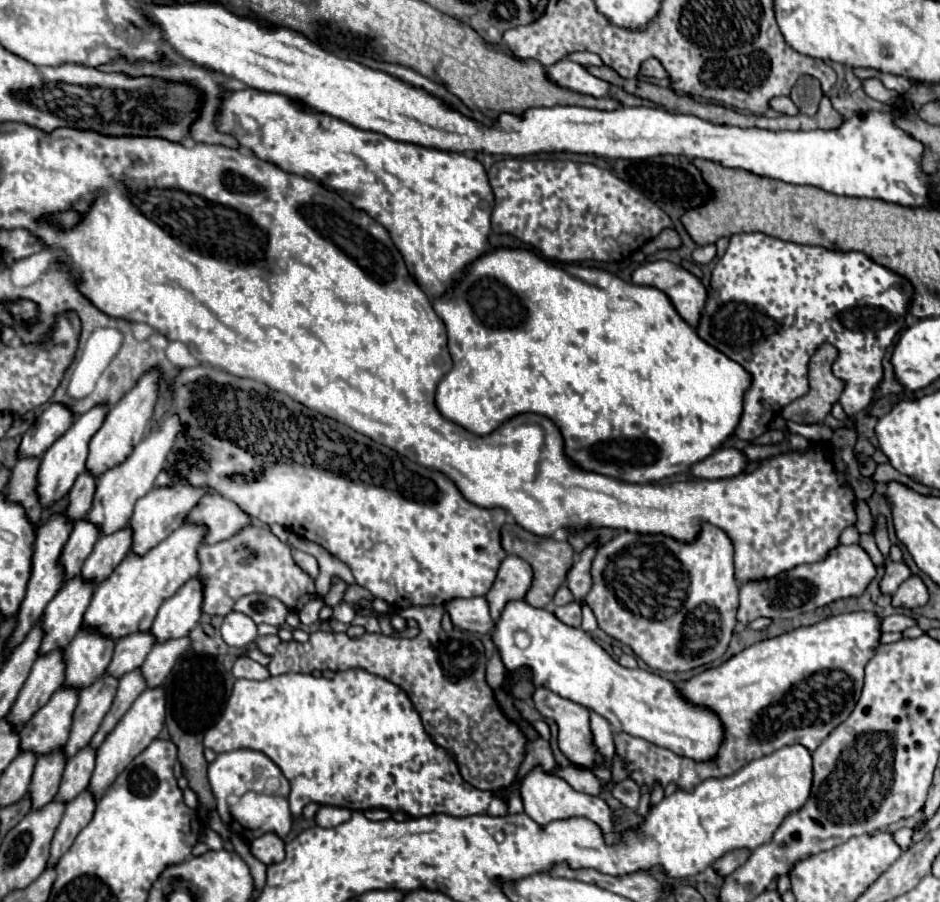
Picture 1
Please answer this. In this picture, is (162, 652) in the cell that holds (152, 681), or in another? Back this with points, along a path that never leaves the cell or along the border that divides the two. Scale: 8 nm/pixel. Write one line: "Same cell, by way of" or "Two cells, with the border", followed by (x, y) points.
Same cell, by way of (156, 679)

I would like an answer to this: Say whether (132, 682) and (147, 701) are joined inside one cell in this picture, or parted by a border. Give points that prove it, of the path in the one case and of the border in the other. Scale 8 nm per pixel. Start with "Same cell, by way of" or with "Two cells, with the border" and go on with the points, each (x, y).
Two cells, with the border (96, 748), (103, 744), (105, 737), (113, 731), (117, 723), (123, 718), (123, 715), (131, 708), (135, 699), (148, 686)

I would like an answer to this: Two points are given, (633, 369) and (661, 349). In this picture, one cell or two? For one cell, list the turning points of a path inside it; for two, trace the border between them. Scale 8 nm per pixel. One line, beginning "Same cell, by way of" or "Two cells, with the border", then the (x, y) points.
Same cell, by way of (645, 358)

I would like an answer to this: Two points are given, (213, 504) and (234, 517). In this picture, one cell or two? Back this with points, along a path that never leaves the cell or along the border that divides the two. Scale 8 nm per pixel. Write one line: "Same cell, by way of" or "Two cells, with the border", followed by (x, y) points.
Same cell, by way of (224, 510)

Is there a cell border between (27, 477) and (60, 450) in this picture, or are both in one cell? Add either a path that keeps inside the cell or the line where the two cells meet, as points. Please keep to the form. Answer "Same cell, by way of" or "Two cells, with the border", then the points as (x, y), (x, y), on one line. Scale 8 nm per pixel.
Two cells, with the border (41, 456), (41, 466), (38, 468), (37, 493), (39, 501), (41, 502), (41, 505), (44, 508)

